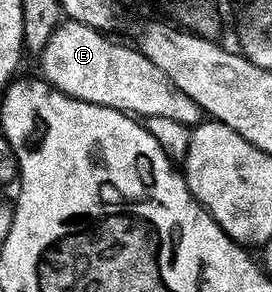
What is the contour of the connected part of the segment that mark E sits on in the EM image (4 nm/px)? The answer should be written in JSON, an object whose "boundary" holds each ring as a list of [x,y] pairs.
{"boundary":[[[61,20],[50,35],[44,50],[38,54],[40,69],[44,72],[41,73],[43,80],[67,97],[73,97],[91,105],[105,105],[111,109],[119,109],[121,113],[139,115],[144,119],[150,116],[166,116],[189,127],[195,126],[201,120],[200,106],[194,103],[194,99],[178,91],[178,87],[174,87],[172,80],[162,71],[158,71],[158,67],[154,67],[154,63],[150,63],[146,55],[142,55],[139,49],[131,44],[119,45],[108,37],[111,36],[105,35],[95,27],[86,27],[77,21]]]}

